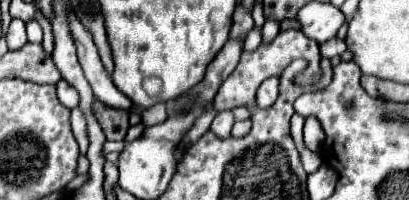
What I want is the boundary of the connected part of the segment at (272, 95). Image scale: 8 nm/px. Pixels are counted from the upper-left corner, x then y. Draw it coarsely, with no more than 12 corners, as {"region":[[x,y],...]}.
{"region":[[268,78],[256,94],[258,108],[270,108],[278,98],[278,78]]}

